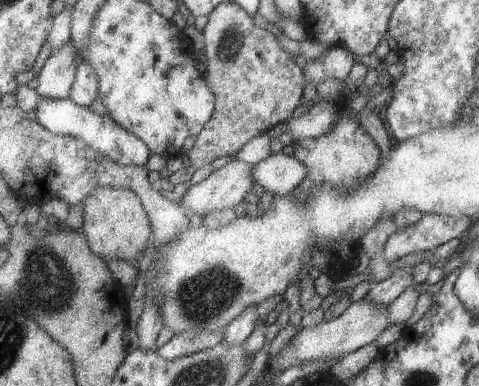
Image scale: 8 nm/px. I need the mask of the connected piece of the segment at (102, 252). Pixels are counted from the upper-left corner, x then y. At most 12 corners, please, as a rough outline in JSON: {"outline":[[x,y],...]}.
{"outline":[[127,188],[83,204],[89,250],[105,262],[142,258],[151,226]]}

